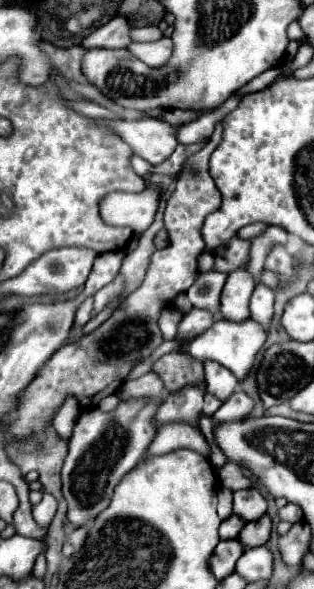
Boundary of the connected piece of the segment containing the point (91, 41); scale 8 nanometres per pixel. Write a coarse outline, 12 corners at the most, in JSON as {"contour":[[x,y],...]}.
{"contour":[[115,16],[83,38],[79,46],[125,48],[131,42],[127,20]]}

